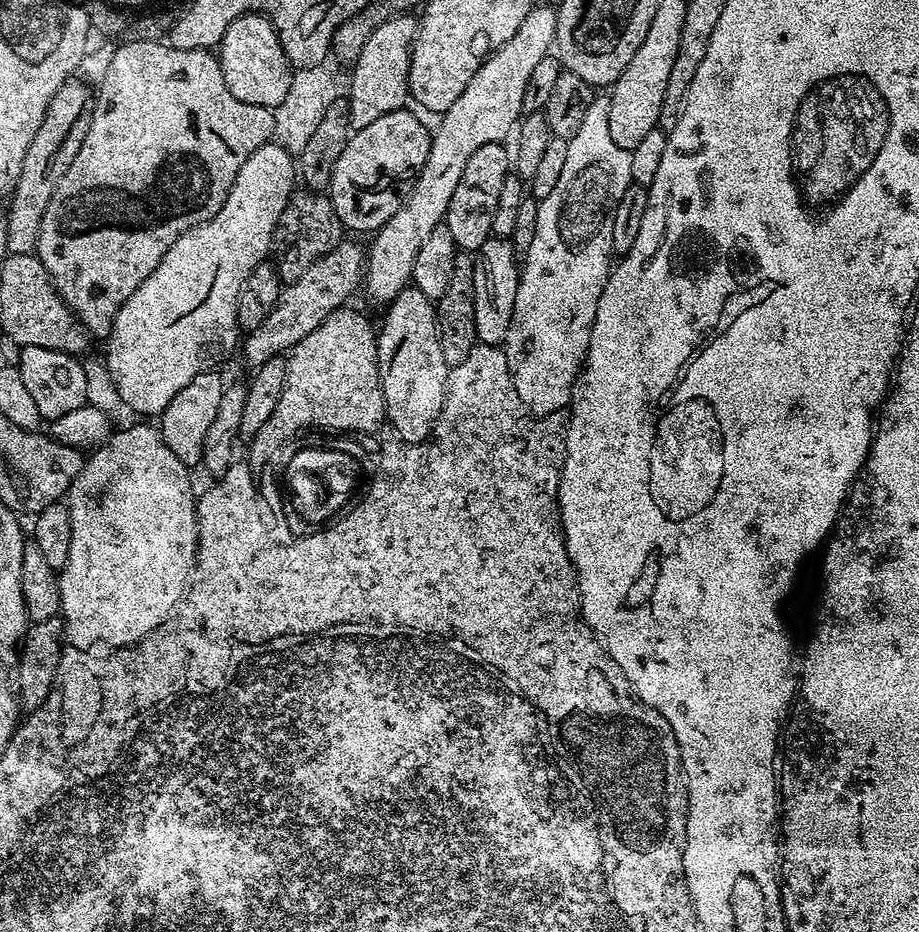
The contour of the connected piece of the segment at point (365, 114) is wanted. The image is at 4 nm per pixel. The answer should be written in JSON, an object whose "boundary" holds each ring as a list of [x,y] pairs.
{"boundary":[[[415,15],[391,16],[373,30],[370,38],[366,38],[362,54],[351,65],[352,81],[346,84],[348,123],[353,129],[370,126],[370,122],[382,118],[382,114],[397,112],[409,103],[408,67],[417,27],[418,20]]]}

